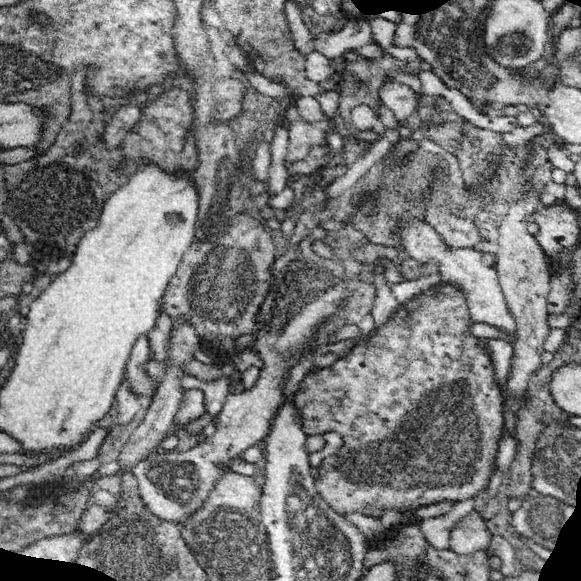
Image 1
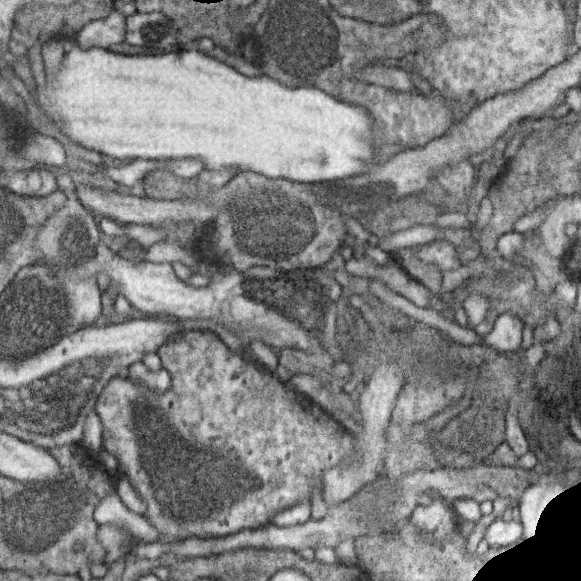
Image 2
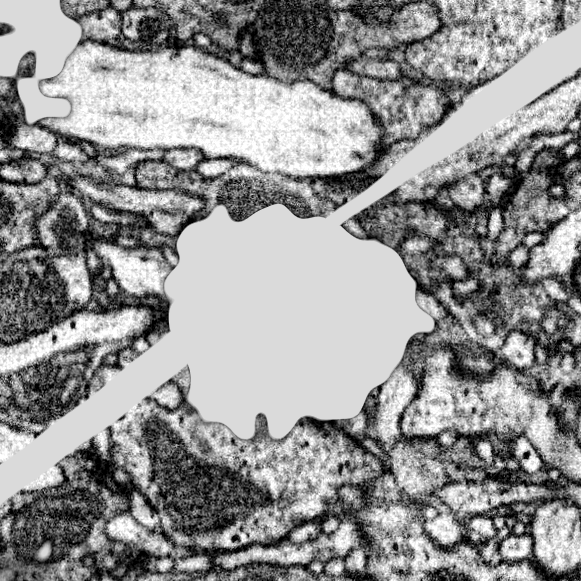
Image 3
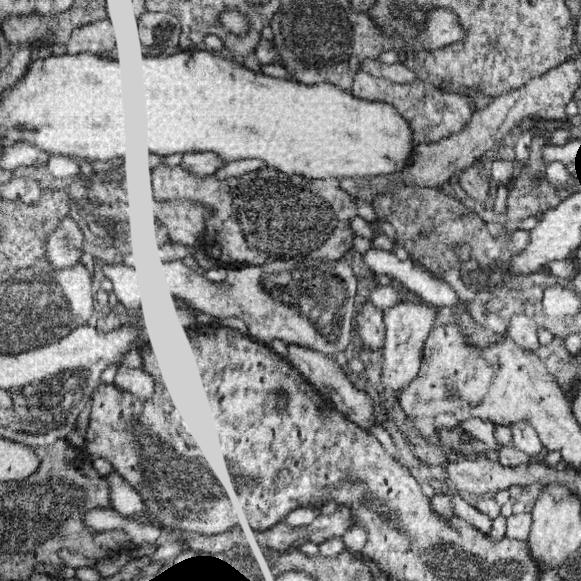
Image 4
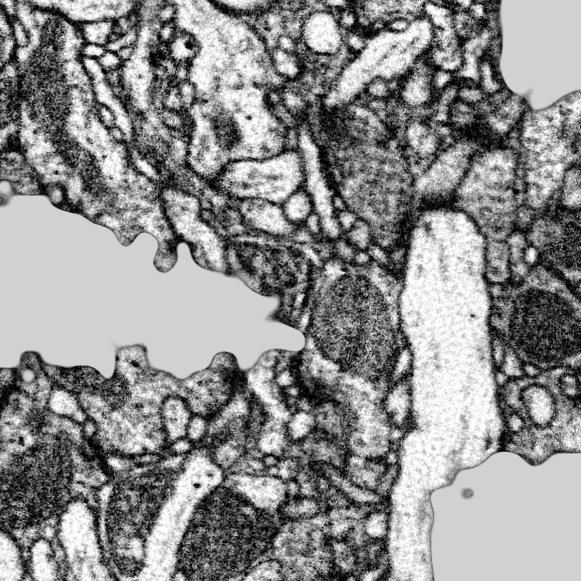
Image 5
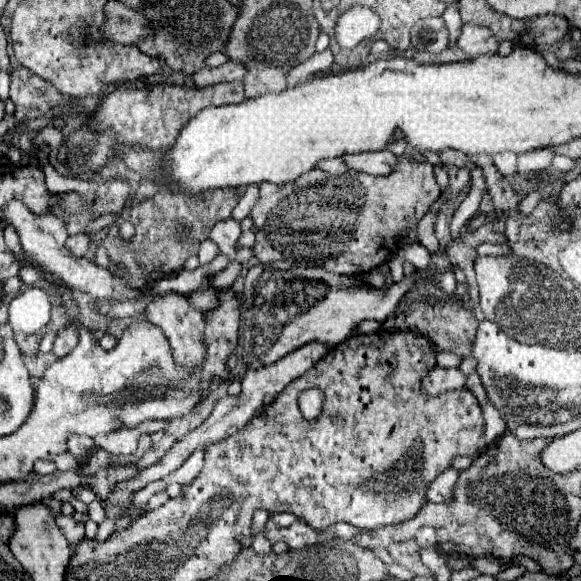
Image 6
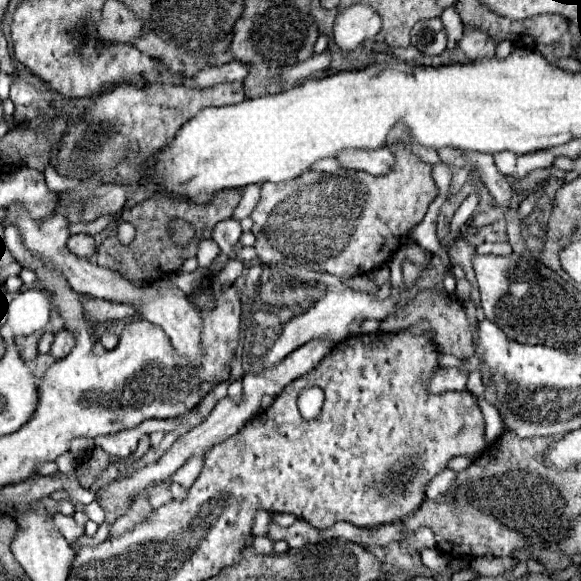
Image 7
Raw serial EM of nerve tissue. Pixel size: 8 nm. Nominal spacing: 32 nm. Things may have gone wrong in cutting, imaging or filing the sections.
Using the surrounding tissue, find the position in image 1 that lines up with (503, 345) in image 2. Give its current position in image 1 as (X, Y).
(410, 106)

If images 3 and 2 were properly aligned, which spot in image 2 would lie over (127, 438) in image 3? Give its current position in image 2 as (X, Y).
(117, 424)

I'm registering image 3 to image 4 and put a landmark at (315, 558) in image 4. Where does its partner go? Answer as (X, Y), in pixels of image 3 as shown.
(319, 575)

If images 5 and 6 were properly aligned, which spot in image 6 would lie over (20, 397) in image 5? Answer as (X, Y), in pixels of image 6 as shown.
(446, 536)

